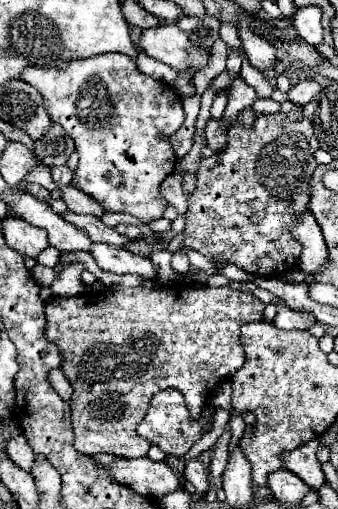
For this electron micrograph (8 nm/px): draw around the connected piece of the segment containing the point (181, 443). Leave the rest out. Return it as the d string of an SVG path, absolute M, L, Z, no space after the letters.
M166 388L166 390L160 390L156 396L152 396L148 414L138 424L138 434L144 440L148 440L150 444L156 444L164 454L170 454L170 456L178 456L180 458L180 456L184 456L204 436L204 426L212 424L214 414L216 414L214 408L206 408L200 414L200 418L192 418L190 412L188 412L188 406L184 402L182 392L176 392L174 388L172 390Z

